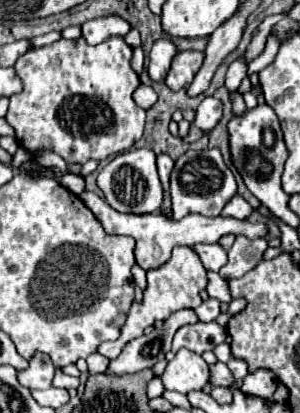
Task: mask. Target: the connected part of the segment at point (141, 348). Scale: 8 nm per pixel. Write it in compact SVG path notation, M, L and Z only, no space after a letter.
M179 309L171 313L165 321L163 327L153 329L151 333L133 339L127 343L123 353L109 363L111 375L125 375L125 373L137 373L143 371L157 361L165 359L165 353L171 351L171 341L177 329L181 329L187 323L197 323L197 315L193 309Z

